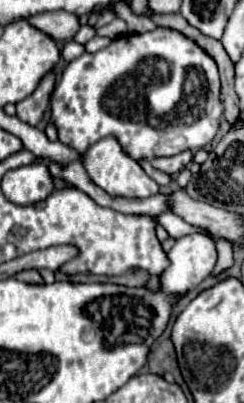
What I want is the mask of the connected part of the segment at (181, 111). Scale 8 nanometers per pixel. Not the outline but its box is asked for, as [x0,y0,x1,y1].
[52,26,222,160]

